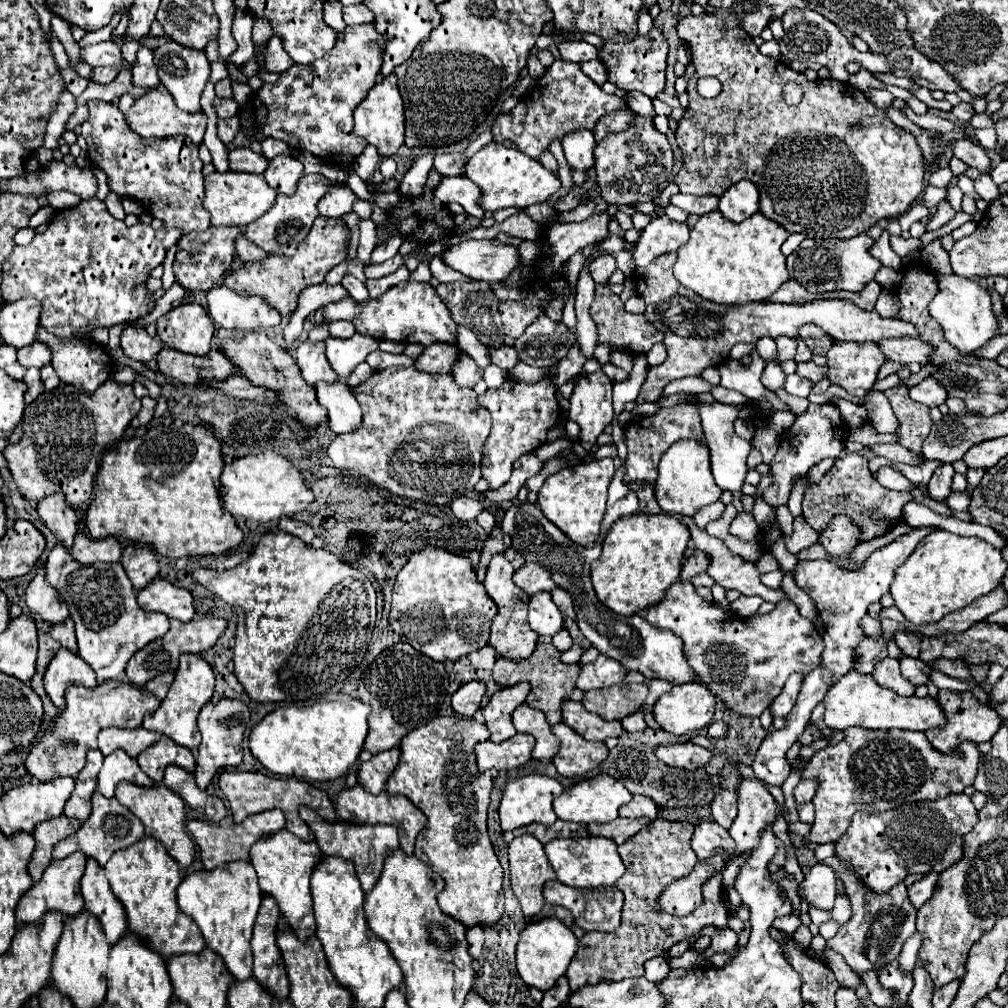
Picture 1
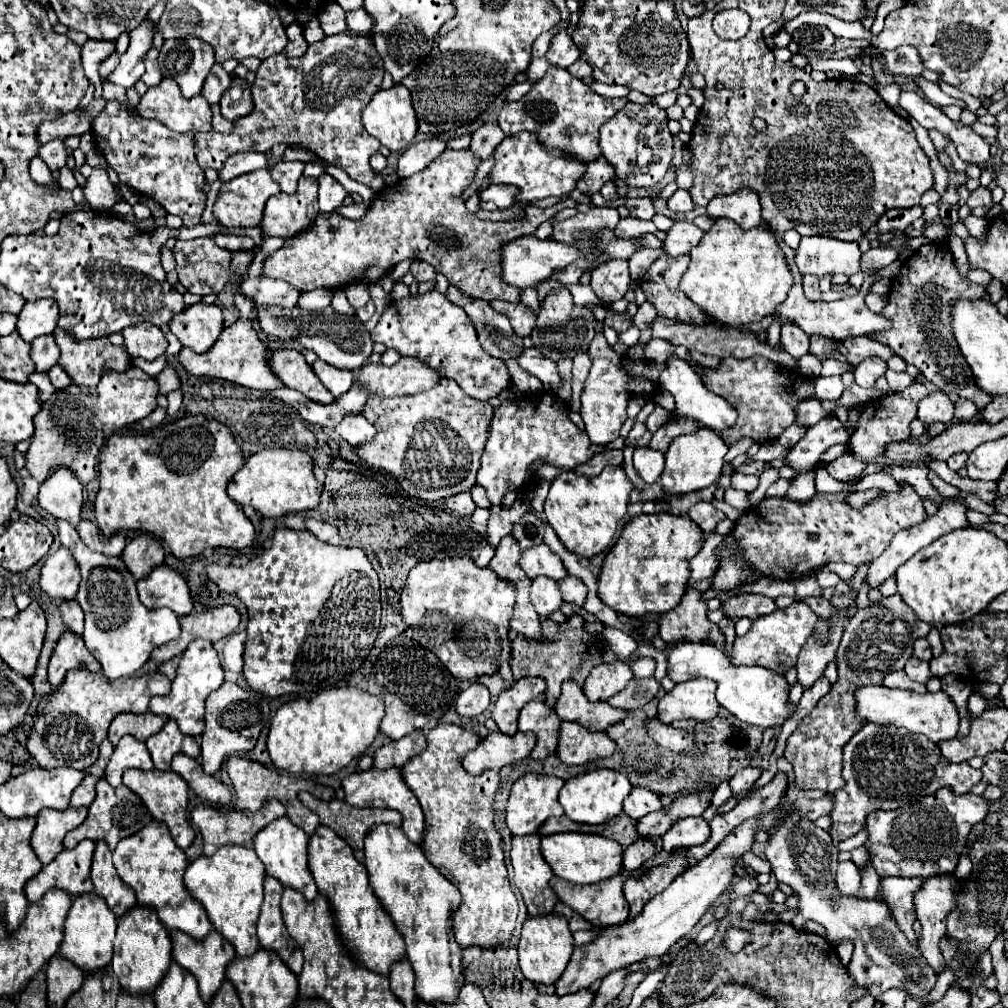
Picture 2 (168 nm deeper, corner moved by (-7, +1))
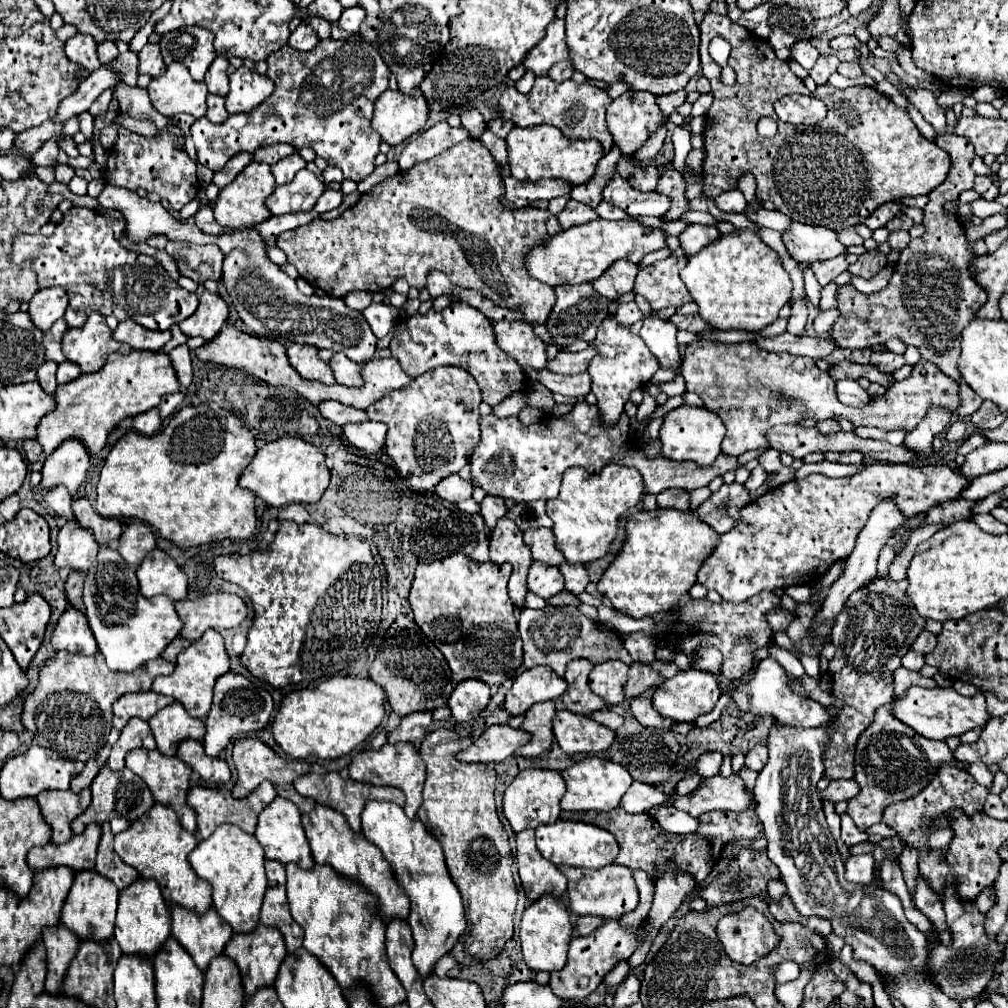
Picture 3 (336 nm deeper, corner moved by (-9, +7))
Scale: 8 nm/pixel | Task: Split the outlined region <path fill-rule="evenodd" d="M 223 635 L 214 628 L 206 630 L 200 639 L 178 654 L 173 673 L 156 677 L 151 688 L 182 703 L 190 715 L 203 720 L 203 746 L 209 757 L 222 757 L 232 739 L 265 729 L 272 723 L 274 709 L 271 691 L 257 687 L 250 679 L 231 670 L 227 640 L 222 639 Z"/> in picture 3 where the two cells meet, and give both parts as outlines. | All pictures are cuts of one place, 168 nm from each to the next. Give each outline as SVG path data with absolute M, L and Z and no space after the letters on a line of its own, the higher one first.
M214 628L206 630L200 639L194 640L190 646L178 654L171 675L158 676L154 679L151 690L172 697L182 703L190 715L205 720L213 703L216 679L231 670L227 640L222 639L223 635L224 633Z
M234 670L228 671L216 679L213 689L213 703L205 720L205 735L203 746L209 757L222 757L226 745L240 735L254 735L272 723L274 701L271 691L257 687L250 679Z

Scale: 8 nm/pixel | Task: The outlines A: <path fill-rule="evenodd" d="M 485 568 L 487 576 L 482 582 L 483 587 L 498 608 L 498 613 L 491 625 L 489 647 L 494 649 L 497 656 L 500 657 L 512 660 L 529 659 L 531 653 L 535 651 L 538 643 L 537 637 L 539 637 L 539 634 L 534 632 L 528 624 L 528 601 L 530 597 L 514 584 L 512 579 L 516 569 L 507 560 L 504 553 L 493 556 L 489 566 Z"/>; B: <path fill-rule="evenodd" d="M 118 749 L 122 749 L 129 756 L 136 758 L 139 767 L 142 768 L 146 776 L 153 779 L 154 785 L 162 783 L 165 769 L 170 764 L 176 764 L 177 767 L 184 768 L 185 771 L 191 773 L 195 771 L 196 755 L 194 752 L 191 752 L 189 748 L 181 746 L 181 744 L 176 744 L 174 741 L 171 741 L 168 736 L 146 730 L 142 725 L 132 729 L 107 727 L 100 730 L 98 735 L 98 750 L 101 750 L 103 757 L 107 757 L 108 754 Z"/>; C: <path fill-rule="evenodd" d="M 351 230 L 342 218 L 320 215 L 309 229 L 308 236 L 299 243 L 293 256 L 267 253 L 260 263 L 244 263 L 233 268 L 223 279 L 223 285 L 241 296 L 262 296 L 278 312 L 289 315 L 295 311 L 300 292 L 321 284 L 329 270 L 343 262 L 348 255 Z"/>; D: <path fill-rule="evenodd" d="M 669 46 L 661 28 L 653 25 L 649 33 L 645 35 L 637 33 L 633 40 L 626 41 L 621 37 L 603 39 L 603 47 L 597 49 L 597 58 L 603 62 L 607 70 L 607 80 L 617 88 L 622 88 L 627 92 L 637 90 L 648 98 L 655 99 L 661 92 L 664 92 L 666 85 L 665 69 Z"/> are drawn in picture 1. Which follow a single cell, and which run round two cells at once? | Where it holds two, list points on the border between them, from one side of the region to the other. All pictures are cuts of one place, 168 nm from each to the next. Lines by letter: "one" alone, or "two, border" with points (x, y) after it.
A: one
B: two, border (161, 735), (148, 746), (135, 757)
C: one
D: one

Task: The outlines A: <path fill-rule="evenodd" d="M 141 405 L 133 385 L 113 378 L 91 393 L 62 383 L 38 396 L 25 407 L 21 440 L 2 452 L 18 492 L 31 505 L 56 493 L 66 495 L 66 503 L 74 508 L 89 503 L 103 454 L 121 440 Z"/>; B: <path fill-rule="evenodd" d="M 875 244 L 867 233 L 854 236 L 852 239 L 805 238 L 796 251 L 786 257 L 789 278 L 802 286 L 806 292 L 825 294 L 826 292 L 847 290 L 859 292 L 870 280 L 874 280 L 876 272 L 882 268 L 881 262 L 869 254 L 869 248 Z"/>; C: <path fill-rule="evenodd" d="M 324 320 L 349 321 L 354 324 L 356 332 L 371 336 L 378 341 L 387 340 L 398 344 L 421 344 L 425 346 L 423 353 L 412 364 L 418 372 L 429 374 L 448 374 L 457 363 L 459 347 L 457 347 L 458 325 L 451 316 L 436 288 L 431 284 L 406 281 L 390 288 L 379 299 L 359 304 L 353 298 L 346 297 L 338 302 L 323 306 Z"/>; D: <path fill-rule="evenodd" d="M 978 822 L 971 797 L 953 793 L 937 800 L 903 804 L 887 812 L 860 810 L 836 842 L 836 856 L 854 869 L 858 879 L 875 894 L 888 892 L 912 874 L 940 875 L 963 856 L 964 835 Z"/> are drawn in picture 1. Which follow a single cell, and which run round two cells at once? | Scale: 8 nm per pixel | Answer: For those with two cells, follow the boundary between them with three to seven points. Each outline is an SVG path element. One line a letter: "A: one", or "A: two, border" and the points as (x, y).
A: one
B: one
C: two, border (456, 346), (452, 343), (436, 342), (426, 347)
D: one

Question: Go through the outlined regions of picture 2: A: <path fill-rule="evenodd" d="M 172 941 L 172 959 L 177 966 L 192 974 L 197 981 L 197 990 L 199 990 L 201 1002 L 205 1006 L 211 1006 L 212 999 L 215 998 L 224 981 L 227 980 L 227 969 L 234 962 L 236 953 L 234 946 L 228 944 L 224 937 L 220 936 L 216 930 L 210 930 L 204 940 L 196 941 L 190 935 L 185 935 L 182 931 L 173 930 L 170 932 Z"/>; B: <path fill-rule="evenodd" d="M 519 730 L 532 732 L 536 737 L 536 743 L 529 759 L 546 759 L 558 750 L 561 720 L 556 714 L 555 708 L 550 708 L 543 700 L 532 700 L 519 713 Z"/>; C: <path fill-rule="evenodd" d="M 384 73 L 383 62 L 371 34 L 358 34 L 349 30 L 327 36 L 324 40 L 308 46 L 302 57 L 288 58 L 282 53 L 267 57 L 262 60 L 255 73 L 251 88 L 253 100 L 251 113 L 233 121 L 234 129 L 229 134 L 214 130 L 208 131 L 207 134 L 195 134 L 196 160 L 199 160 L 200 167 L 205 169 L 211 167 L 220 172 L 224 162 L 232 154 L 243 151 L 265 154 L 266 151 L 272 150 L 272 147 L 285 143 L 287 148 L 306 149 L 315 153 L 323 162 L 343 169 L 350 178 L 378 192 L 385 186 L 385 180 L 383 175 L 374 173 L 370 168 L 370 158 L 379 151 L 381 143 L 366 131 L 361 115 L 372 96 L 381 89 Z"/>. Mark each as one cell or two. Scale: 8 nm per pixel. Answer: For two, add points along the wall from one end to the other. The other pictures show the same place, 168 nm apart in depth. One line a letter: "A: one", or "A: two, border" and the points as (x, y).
A: one
B: one
C: one

